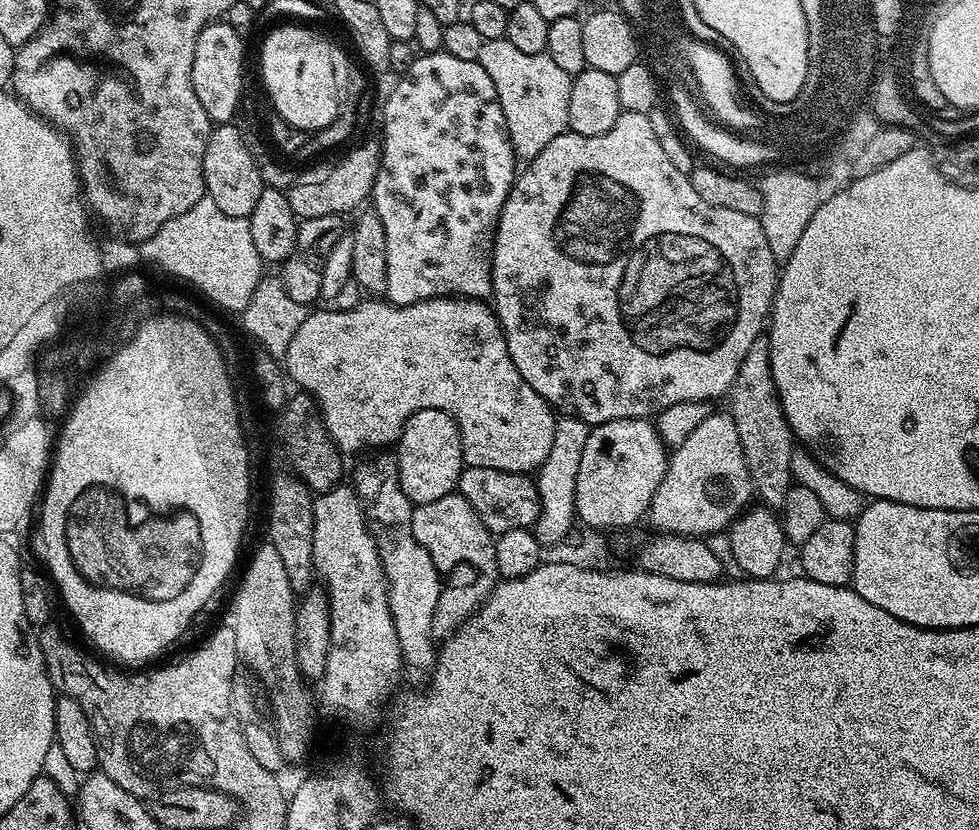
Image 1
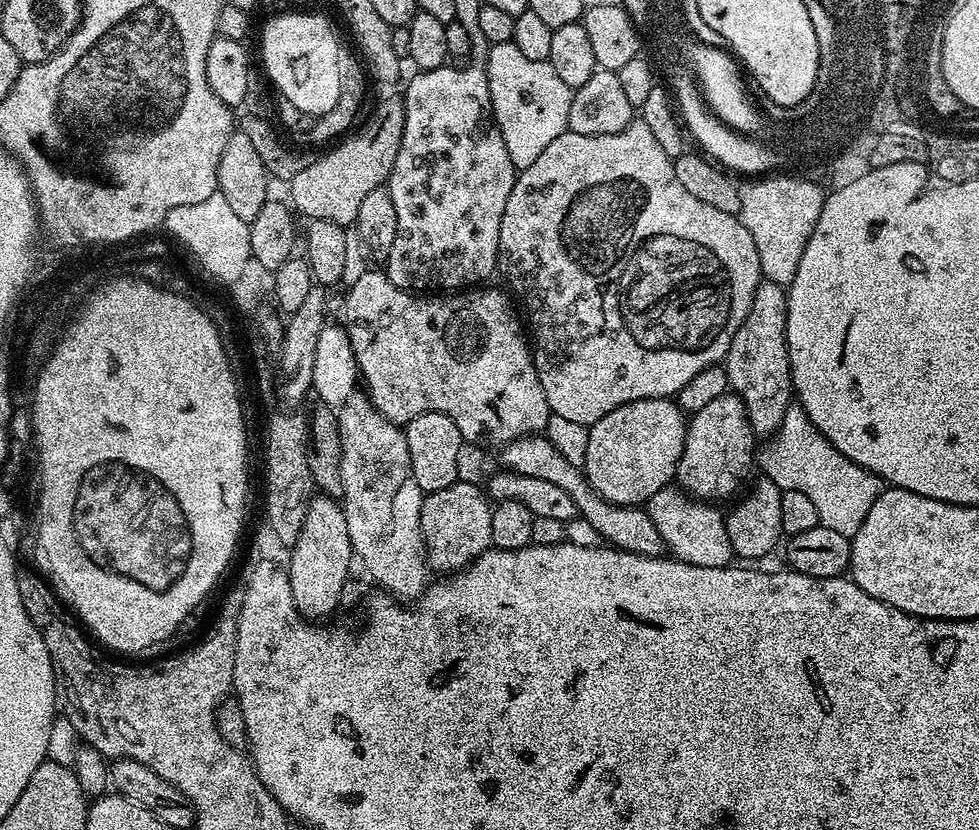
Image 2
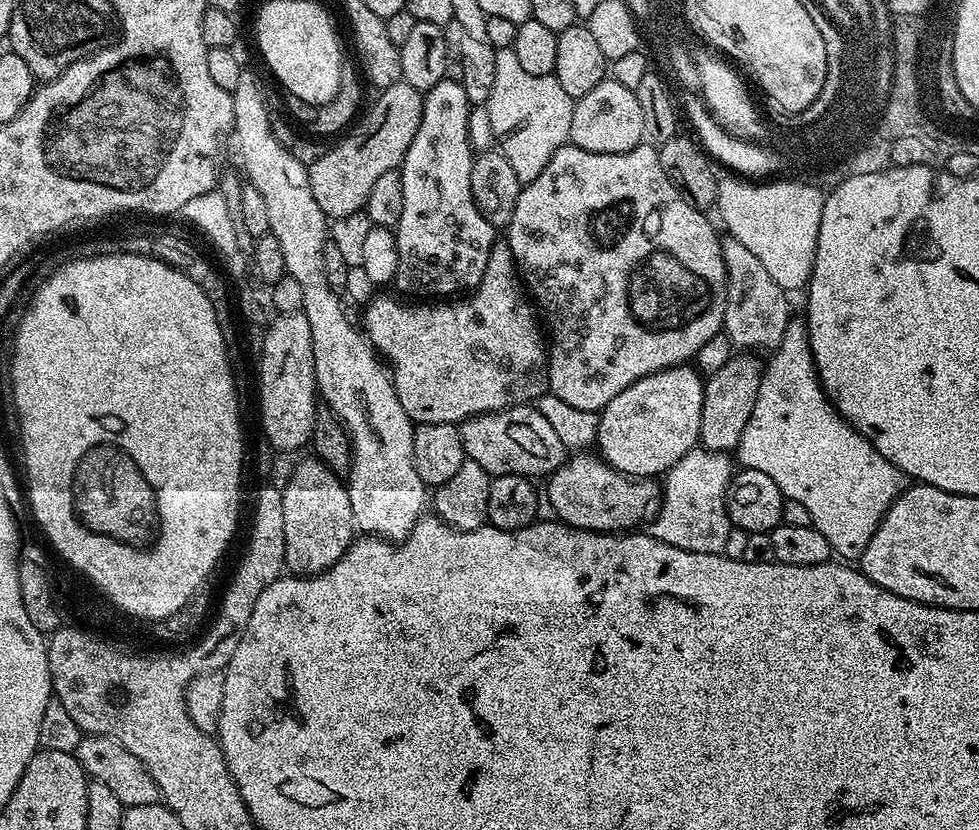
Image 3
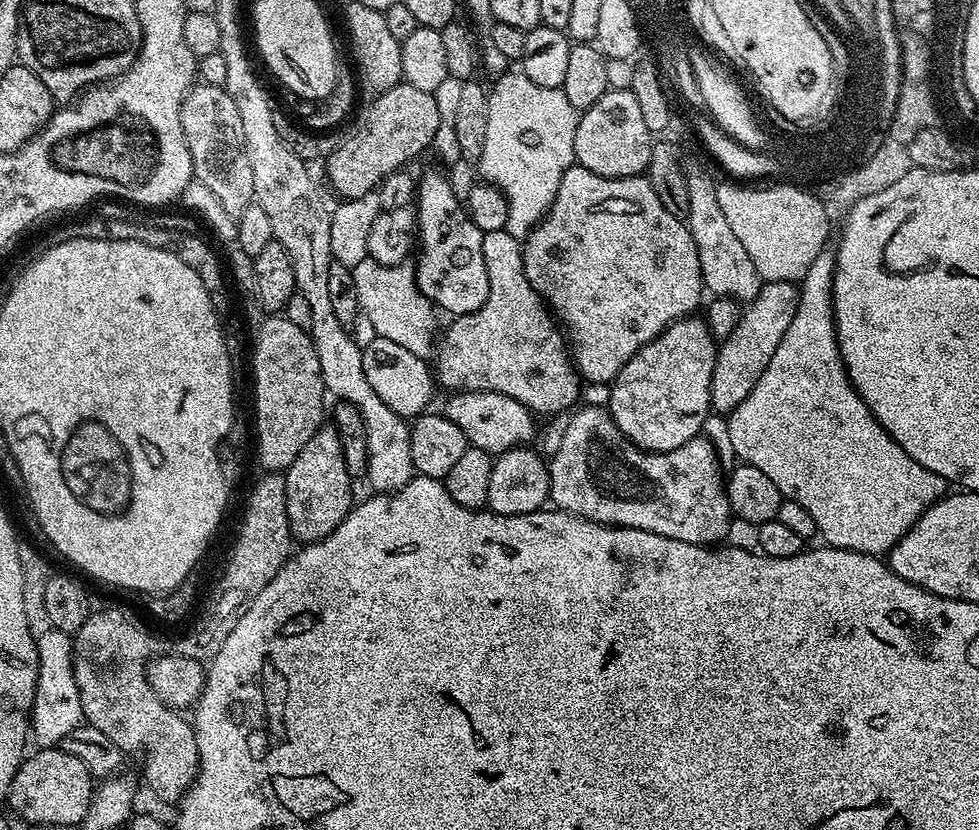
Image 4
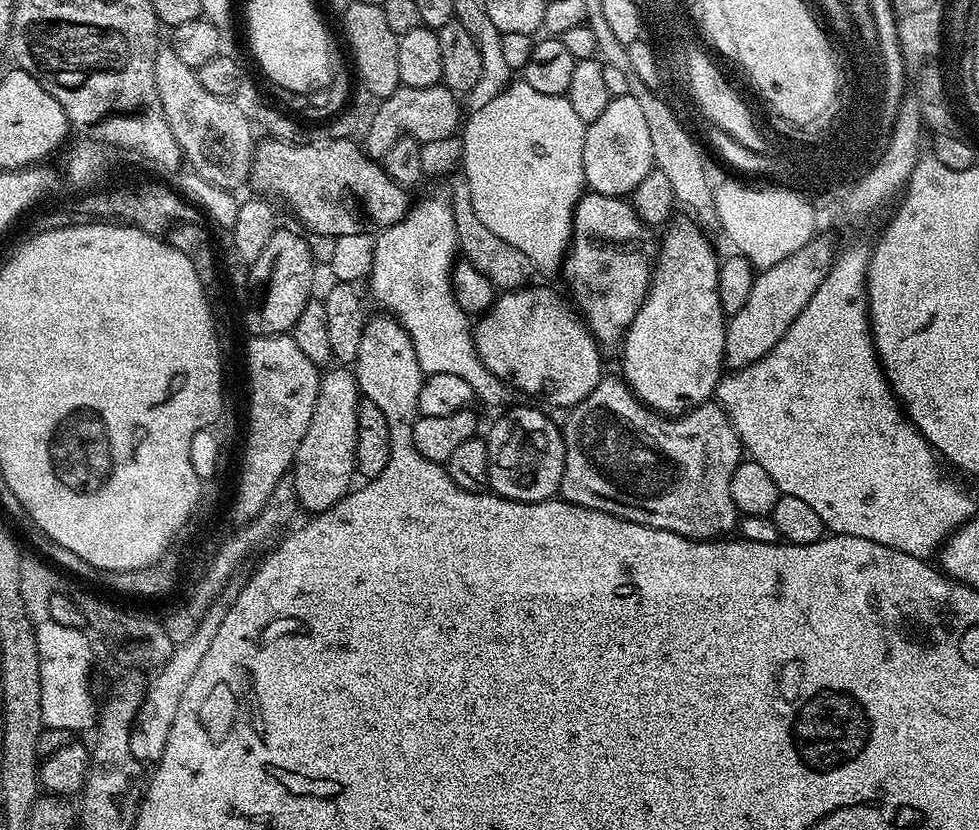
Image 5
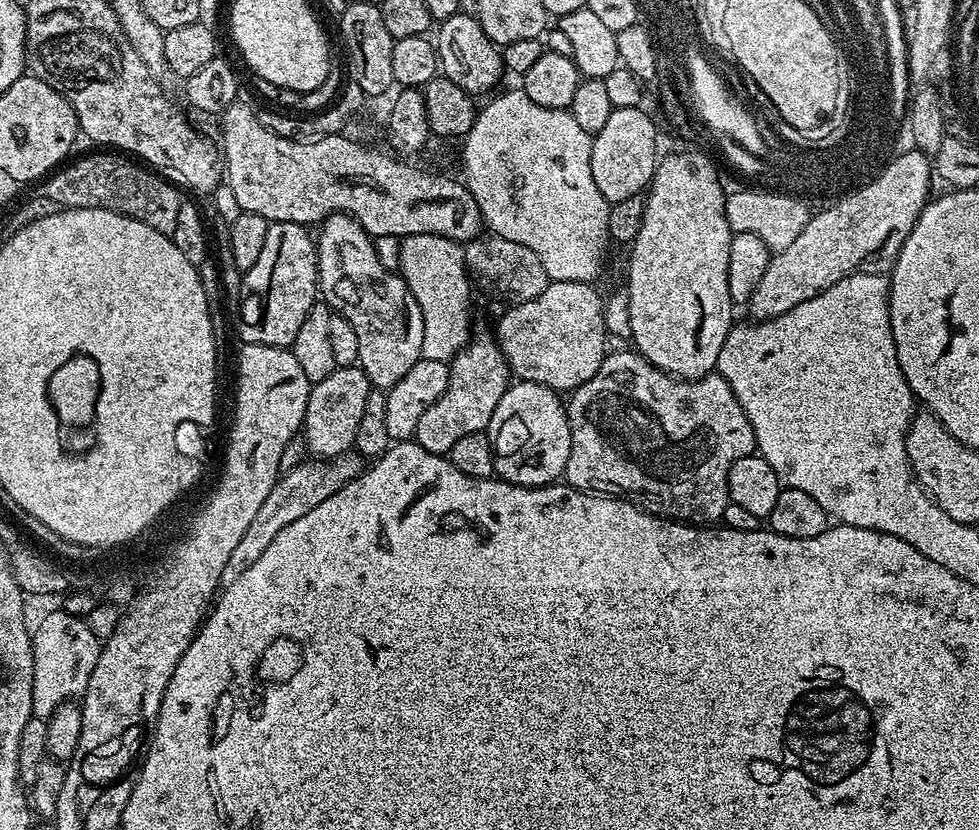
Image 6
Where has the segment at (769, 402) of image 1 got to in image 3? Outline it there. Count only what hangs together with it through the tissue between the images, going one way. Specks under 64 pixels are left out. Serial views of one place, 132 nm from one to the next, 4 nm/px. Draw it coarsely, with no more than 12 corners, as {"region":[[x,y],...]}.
{"region":[[725,239],[723,335],[733,349],[779,348],[789,293]]}

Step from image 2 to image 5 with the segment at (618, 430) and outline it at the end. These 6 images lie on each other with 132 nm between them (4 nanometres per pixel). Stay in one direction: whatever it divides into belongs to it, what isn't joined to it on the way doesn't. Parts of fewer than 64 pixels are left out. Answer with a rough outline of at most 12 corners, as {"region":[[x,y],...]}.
{"region":[[667,229],[622,344],[624,383],[672,418],[725,367],[718,255]]}

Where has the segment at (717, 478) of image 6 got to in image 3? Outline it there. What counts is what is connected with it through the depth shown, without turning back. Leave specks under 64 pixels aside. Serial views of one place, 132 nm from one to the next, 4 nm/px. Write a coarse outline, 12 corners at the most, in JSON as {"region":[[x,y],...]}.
{"region":[[599,455],[547,477],[559,523],[620,534],[657,511],[661,485]]}

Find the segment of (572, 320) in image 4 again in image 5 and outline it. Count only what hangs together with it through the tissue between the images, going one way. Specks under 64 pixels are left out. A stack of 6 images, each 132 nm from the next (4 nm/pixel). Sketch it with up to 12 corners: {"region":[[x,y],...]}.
{"region":[[589,191],[562,273],[597,345],[648,296],[658,240],[627,199]]}

